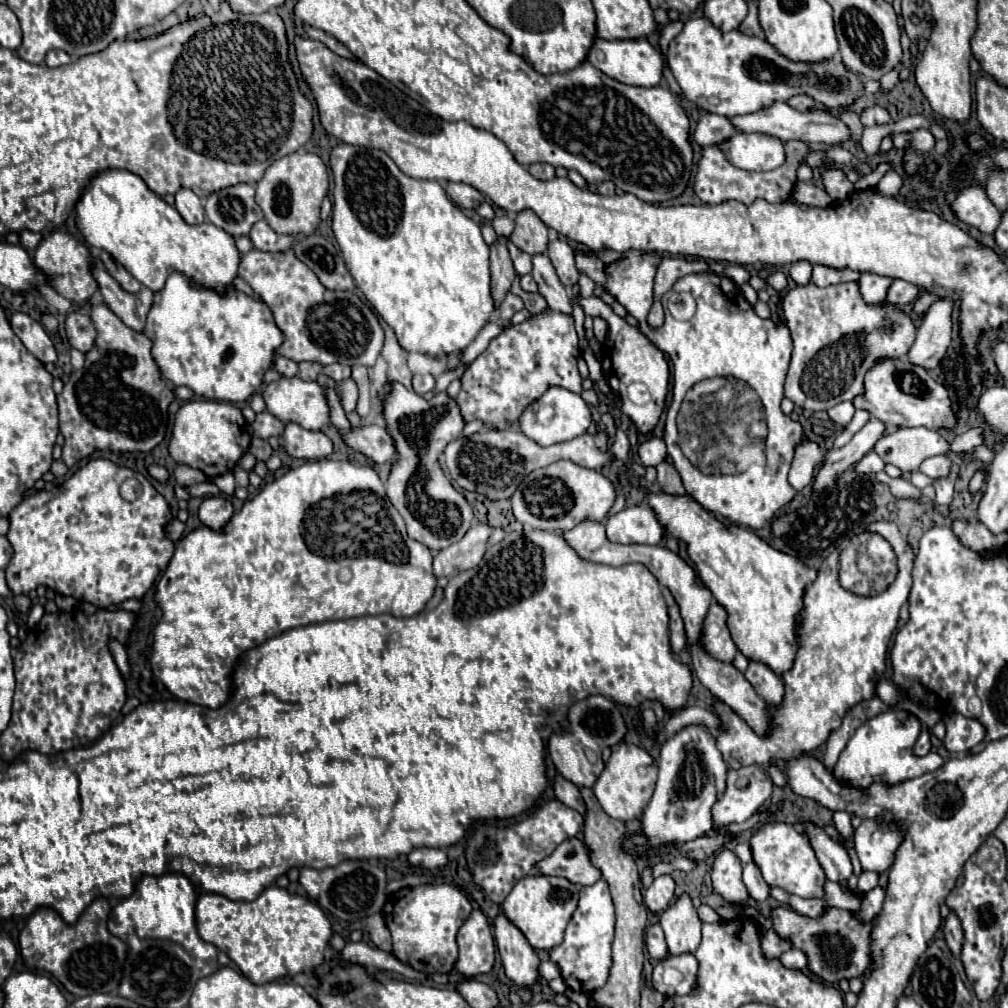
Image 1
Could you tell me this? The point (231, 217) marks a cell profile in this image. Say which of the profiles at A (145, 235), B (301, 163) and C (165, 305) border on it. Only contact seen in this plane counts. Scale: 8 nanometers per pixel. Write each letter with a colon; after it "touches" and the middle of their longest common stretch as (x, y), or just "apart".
A: touches (220, 228)
B: touches (258, 204)
C: apart

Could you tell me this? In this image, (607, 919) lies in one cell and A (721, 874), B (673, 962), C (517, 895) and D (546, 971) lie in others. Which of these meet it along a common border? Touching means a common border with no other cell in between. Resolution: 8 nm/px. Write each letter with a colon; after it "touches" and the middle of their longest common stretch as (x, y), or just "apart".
A: apart
B: apart
C: touches (568, 921)
D: touches (556, 964)

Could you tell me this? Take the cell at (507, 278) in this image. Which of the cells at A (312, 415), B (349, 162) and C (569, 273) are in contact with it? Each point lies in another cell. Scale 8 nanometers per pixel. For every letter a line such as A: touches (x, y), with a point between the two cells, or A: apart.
A: apart
B: touches (490, 279)
C: apart

